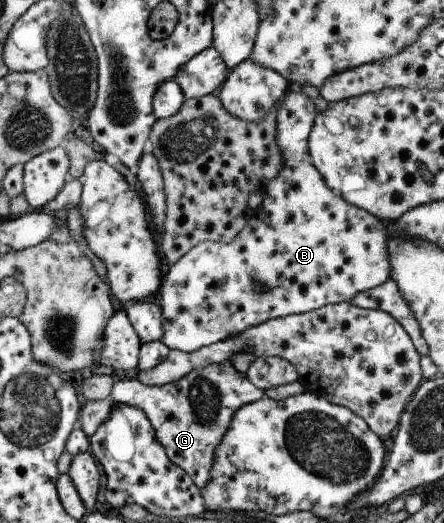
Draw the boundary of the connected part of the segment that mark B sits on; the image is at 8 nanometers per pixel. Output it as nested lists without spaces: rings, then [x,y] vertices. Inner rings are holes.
[[[291,86],[284,92],[276,107],[274,137],[282,157],[282,166],[278,175],[267,182],[261,203],[257,209],[251,210],[237,237],[228,242],[202,241],[168,267],[157,289],[163,329],[159,342],[167,349],[191,353],[270,319],[349,302],[357,293],[389,279],[385,225],[331,191],[311,163],[307,140],[315,114],[313,100],[299,87]],[[253,284],[262,286],[264,290],[256,292]]]

